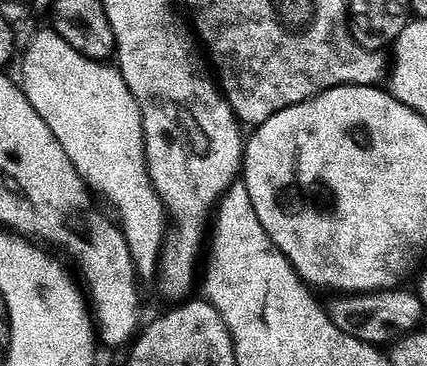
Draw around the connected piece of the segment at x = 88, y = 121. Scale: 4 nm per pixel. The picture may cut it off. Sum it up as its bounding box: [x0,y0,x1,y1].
[21,29,169,276]

